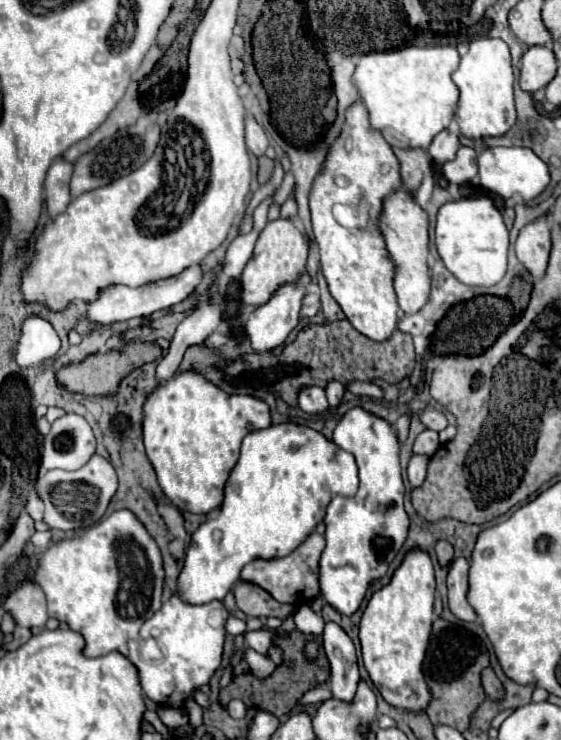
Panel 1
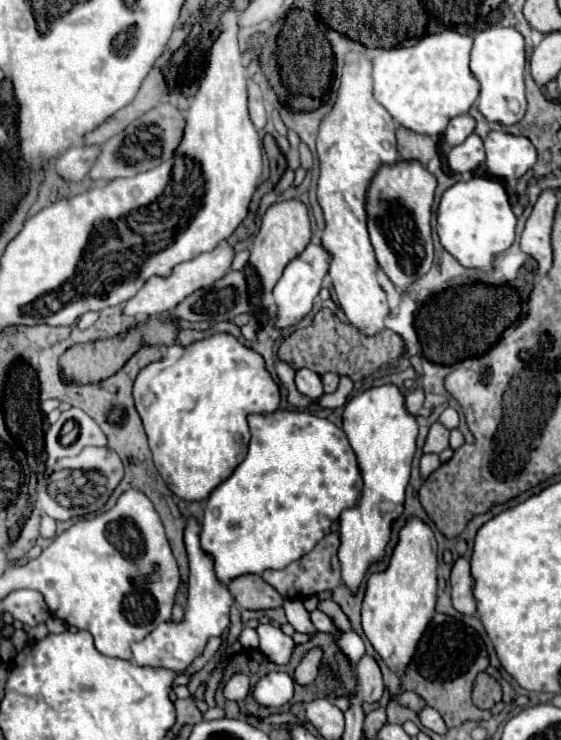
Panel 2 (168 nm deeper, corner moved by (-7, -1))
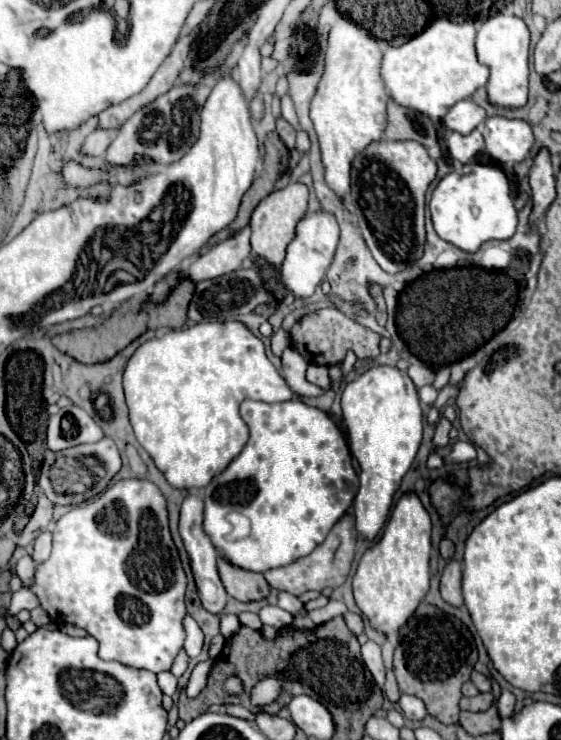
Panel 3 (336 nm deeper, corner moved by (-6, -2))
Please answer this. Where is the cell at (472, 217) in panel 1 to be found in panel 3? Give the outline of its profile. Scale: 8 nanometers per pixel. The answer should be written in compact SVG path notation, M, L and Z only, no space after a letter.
M466 163L460 171L450 171L432 191L430 215L436 233L462 251L478 251L484 241L508 239L516 231L516 207L510 197L510 183L498 165Z

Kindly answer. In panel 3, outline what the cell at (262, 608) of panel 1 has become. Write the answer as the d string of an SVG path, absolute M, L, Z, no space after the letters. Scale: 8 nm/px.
M222 555L218 557L218 571L220 571L220 579L222 579L228 595L232 595L238 601L264 599L270 591L262 573L240 569L240 567L232 565L230 561L226 561Z

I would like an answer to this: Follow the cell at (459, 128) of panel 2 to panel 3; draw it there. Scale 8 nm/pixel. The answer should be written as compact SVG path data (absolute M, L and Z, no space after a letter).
M462 99L460 103L452 105L448 113L444 115L444 125L452 131L458 131L462 135L468 135L472 129L476 129L486 119L486 111L474 103L472 99Z

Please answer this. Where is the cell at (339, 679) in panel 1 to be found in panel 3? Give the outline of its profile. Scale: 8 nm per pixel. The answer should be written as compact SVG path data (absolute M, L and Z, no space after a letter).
M280 591L280 593L278 593L278 603L276 603L276 605L278 605L280 609L292 613L292 615L296 615L296 613L300 611L300 607L302 607L302 603L300 603L294 595L290 595L290 593L286 593L286 591Z

